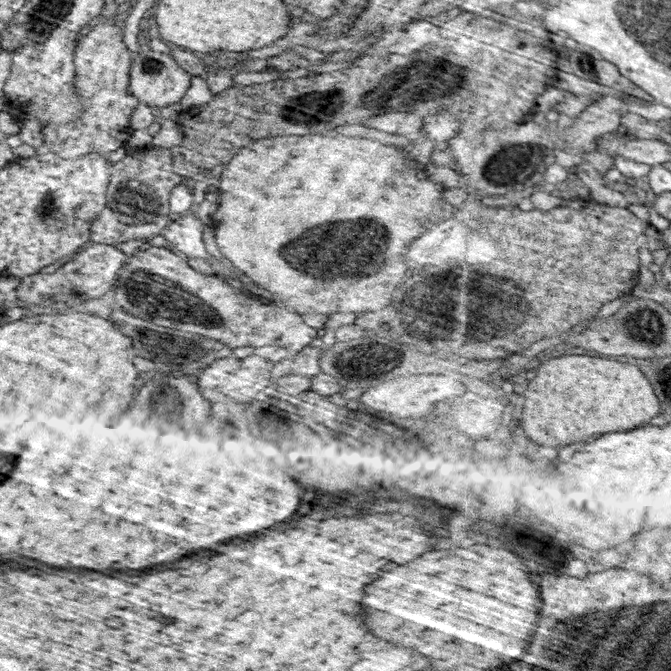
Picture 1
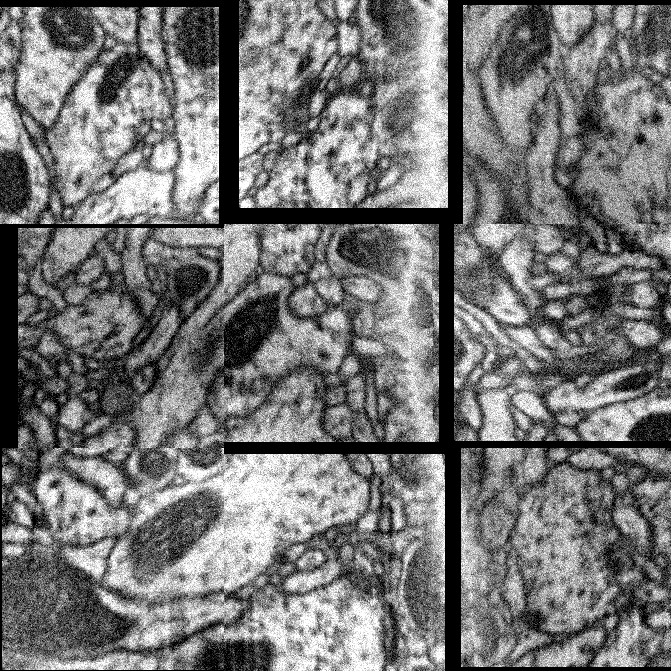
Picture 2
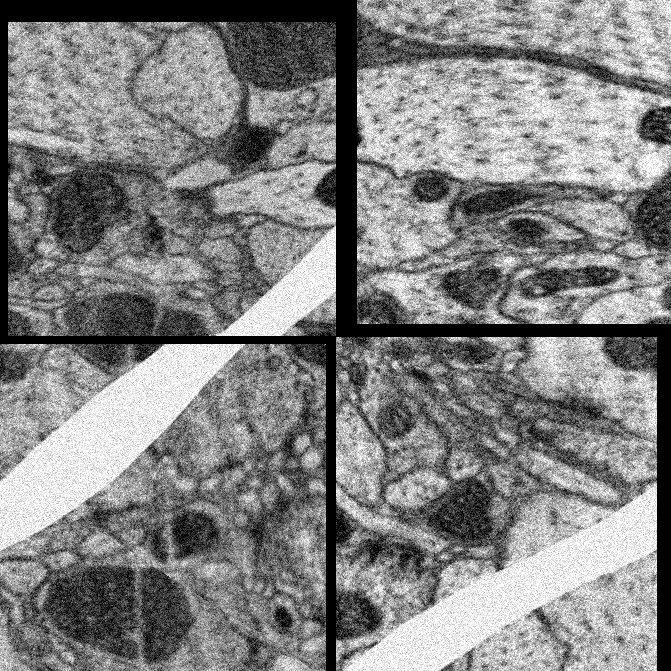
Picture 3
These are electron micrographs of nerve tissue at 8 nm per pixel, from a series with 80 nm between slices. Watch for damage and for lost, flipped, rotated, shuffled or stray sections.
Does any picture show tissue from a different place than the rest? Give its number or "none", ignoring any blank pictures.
2

